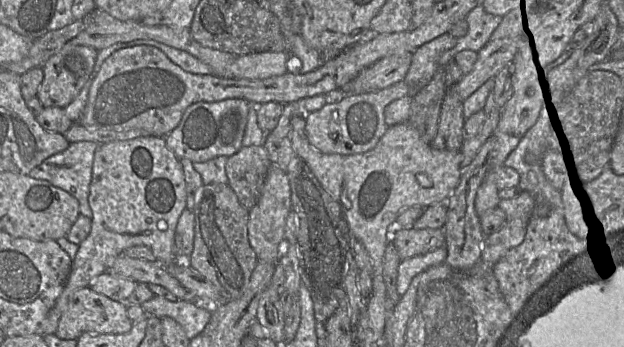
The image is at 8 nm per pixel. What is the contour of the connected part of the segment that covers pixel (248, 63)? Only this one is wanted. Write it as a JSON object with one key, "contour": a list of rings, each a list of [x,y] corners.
{"contour":[[[259,52],[237,56],[231,65],[231,73],[237,79],[266,79],[287,73],[290,54],[283,52]]]}

